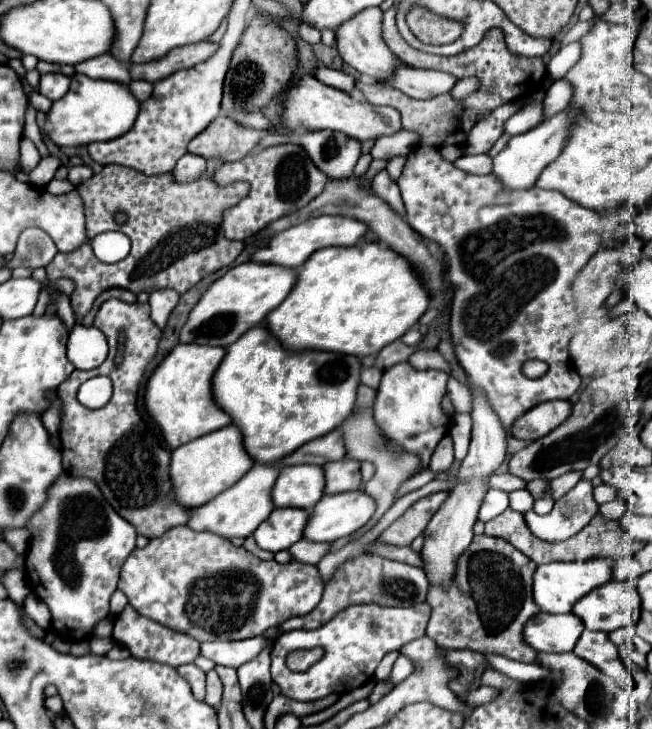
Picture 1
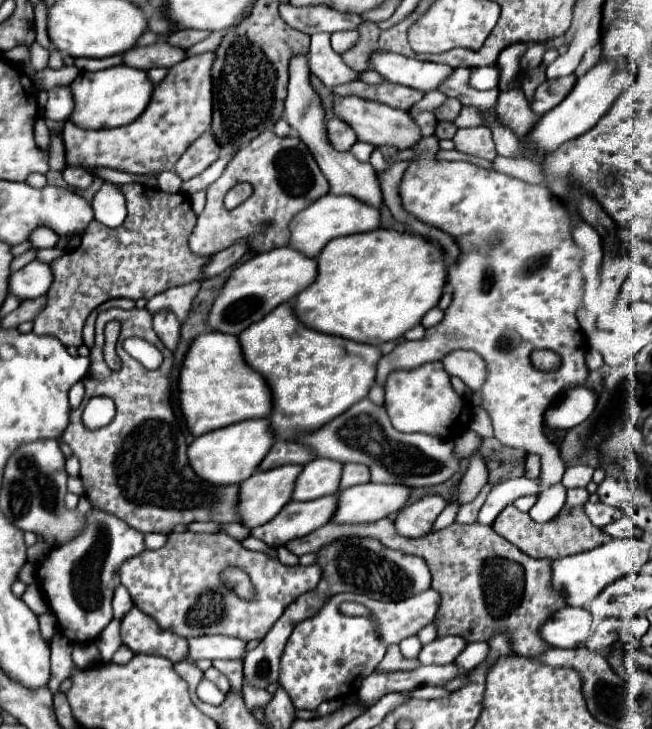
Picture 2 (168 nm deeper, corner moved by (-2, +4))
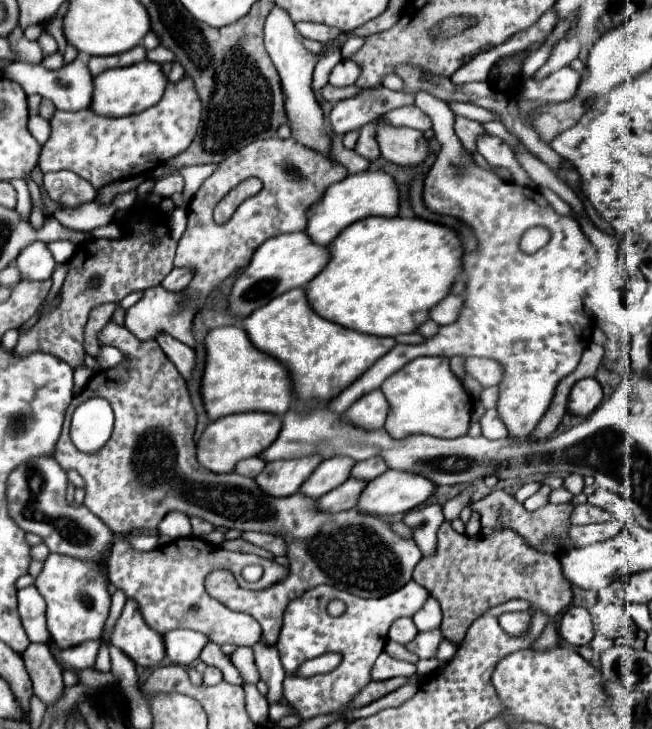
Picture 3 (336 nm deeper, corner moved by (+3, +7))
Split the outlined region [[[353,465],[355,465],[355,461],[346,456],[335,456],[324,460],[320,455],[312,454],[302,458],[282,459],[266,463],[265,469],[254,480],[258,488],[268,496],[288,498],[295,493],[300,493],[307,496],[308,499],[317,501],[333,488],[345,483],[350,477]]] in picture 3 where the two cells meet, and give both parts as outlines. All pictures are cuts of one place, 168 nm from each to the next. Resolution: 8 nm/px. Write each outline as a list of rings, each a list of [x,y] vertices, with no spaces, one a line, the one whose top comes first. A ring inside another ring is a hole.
[[[317,454],[302,458],[275,460],[266,463],[265,469],[254,479],[265,495],[288,498],[298,493],[298,488],[312,475],[324,459]]]
[[[335,456],[325,459],[313,470],[312,475],[298,488],[298,493],[315,501],[324,494],[337,488],[349,479],[351,470],[355,465],[352,458],[346,456]]]

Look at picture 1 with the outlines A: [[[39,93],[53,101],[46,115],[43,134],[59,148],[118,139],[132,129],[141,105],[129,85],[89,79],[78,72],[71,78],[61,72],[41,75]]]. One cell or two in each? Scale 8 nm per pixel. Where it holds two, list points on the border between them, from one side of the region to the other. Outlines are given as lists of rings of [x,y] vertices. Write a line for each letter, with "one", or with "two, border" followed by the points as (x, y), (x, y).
A: two, border (71, 78), (65, 93), (53, 102)

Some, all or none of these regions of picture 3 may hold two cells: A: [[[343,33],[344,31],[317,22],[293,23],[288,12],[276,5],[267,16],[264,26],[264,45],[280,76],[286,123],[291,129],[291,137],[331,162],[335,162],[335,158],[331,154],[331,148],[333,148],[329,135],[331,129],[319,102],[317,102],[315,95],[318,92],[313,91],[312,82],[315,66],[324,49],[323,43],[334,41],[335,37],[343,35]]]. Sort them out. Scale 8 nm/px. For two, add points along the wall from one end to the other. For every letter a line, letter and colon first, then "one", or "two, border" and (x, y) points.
A: two, border (295, 23), (294, 27), (303, 36), (322, 43)

